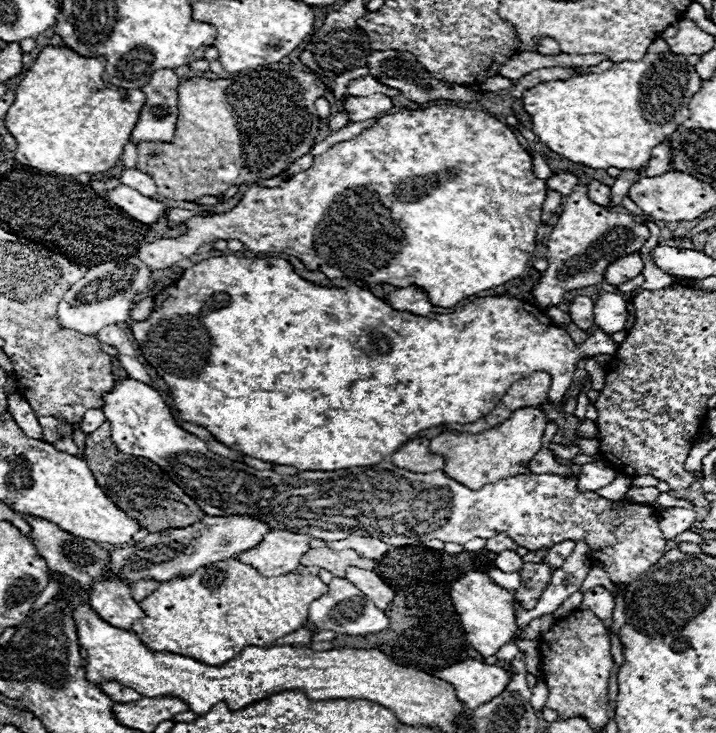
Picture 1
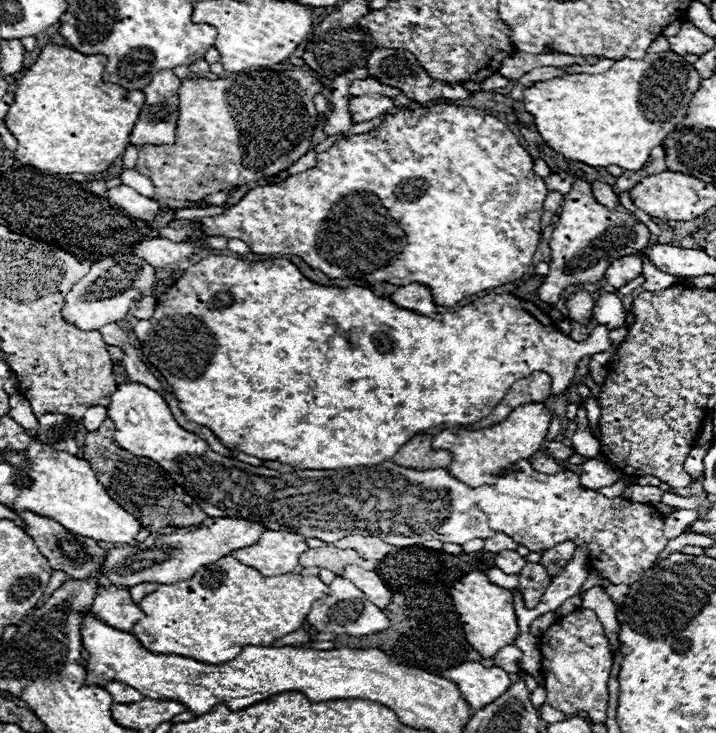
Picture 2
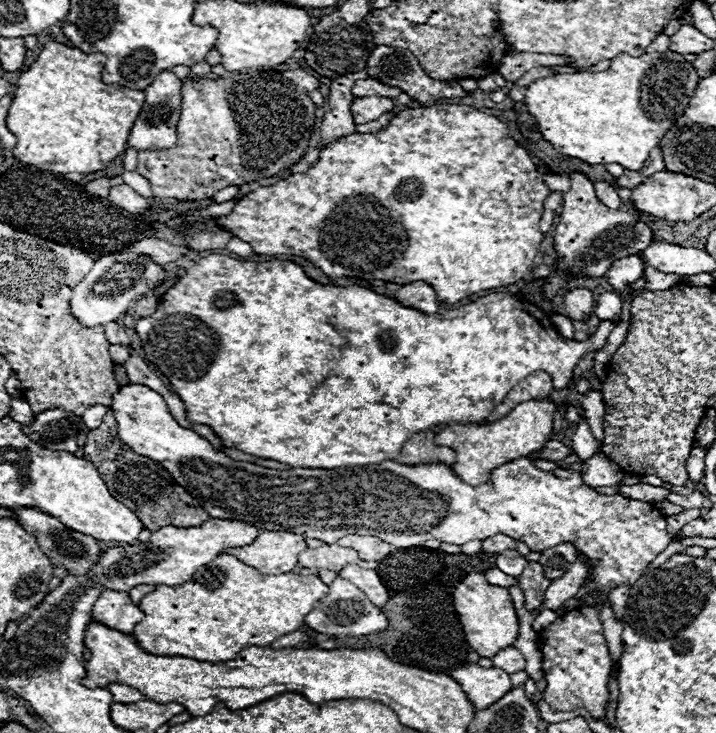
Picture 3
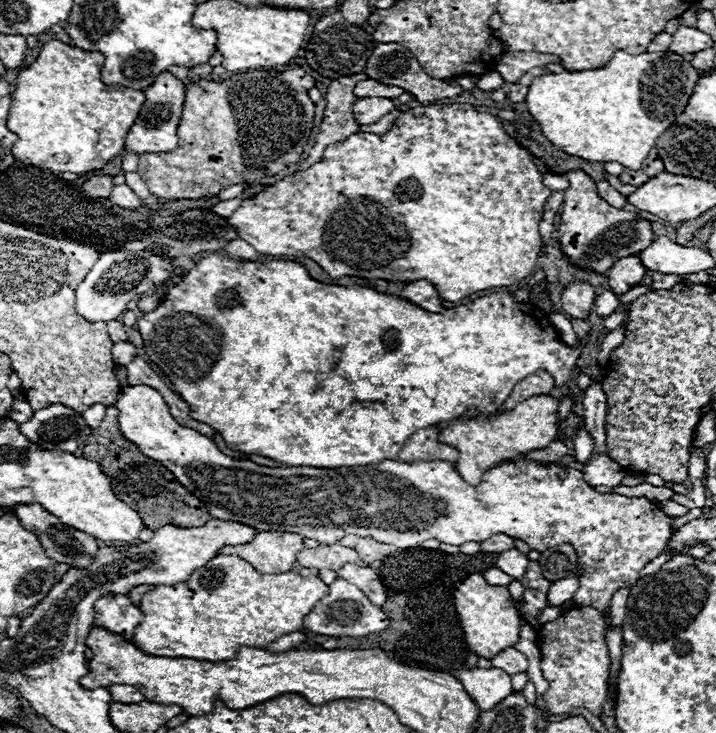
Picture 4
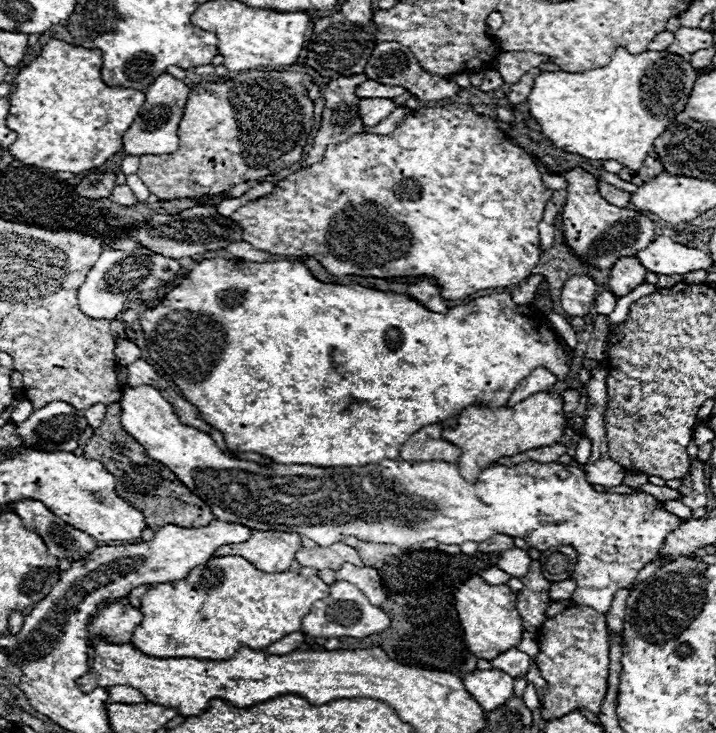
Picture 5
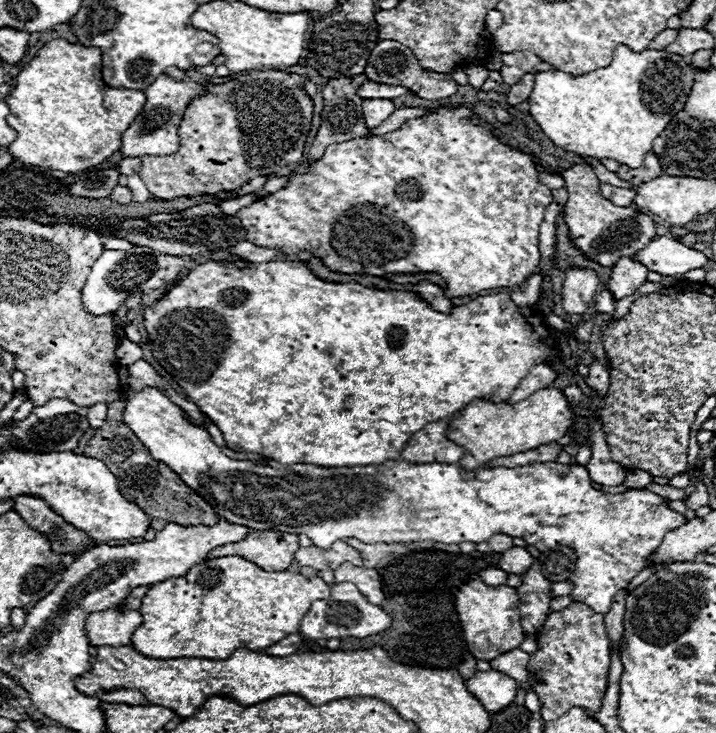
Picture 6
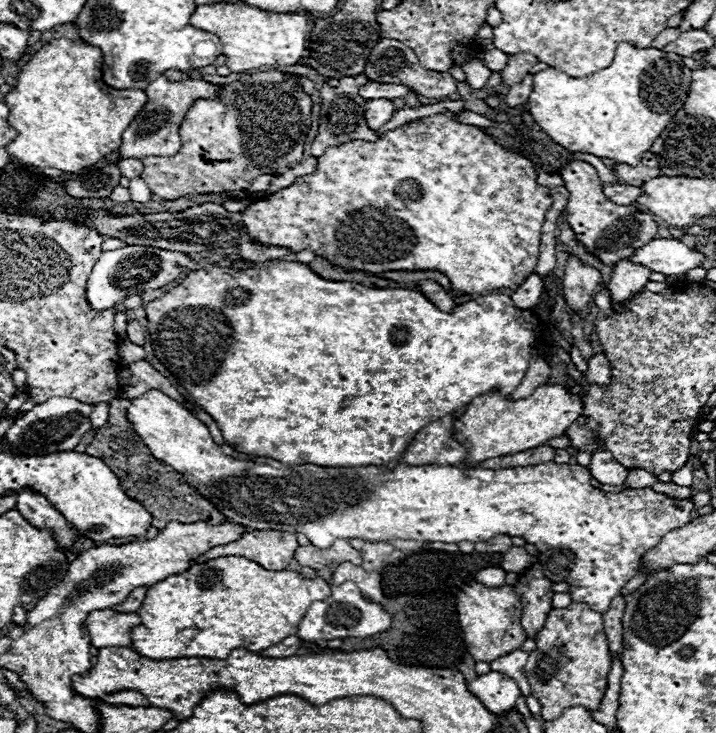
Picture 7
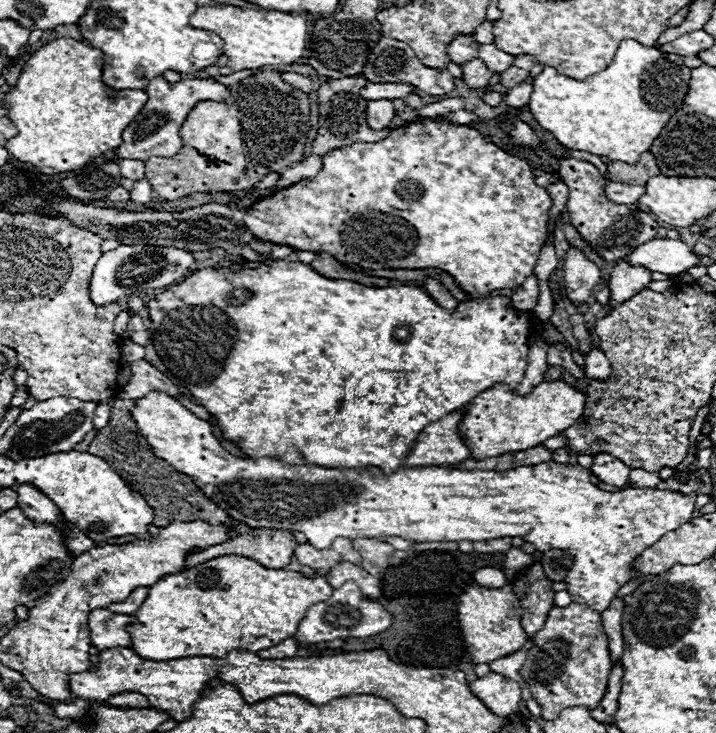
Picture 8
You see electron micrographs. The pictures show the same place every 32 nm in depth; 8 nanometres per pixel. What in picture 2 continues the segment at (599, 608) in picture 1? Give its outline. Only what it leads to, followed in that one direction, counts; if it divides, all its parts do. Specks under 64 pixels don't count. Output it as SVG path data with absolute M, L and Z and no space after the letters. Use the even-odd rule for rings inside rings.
M590 588L590 590L586 590L586 594L584 594L584 600L582 600L582 608L592 608L596 614L598 614L598 618L600 618L600 622L604 624L604 634L610 638L608 642L610 642L610 650L614 652L614 650L618 650L620 648L620 642L618 642L618 634L620 634L620 630L622 630L622 626L620 626L620 622L616 620L616 610L614 610L614 604L612 604L612 600L610 600L610 596L602 590L602 588Z

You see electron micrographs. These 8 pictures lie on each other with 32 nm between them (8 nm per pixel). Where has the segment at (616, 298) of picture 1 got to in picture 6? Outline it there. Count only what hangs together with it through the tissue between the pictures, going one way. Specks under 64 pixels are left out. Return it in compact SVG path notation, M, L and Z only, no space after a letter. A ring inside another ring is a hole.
M602 290L596 294L594 298L594 306L598 312L606 312L606 314L612 314L614 312L614 298L608 290Z

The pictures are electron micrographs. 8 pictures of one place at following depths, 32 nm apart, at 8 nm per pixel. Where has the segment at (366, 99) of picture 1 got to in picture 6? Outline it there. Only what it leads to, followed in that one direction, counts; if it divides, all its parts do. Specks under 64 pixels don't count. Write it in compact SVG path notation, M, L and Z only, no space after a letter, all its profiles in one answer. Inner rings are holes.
M376 98L376 100L364 100L362 104L362 114L366 120L368 128L376 128L380 126L384 120L390 118L390 114L394 112L394 104L392 100L384 100L384 98Z

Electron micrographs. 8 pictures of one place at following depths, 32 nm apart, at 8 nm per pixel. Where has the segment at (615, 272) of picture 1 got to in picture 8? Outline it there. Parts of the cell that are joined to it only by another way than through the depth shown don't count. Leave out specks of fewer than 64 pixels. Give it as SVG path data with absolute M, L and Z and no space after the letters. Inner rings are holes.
M618 262L610 274L608 288L612 292L612 300L608 300L608 308L614 310L618 304L630 300L640 290L648 288L652 282L652 272L642 270L640 266L630 266L628 262Z

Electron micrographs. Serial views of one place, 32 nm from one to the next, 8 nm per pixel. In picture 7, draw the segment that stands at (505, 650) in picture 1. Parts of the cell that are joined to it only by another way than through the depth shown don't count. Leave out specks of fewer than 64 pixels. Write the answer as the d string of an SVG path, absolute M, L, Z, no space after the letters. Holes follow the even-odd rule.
M514 650L514 652L510 652L506 656L500 656L494 662L490 662L490 668L498 670L500 674L510 676L512 680L516 680L520 690L522 690L522 696L528 698L530 696L530 686L528 686L528 680L524 678L524 672L522 672L524 664L526 664L526 652Z

